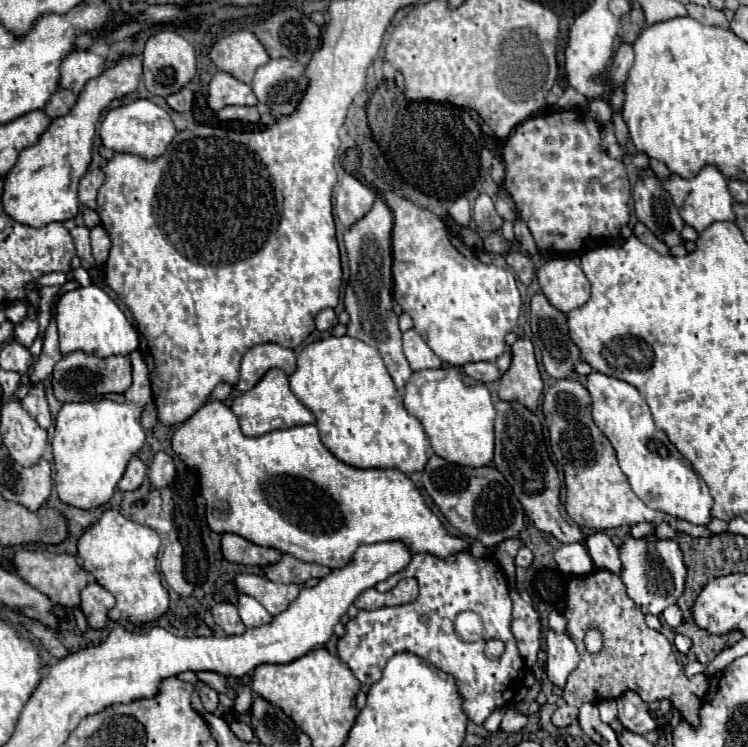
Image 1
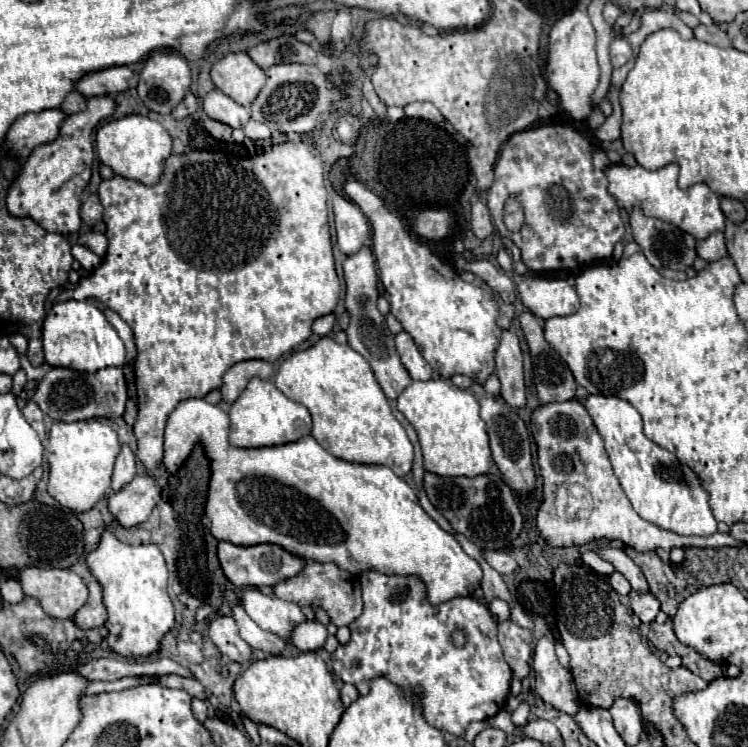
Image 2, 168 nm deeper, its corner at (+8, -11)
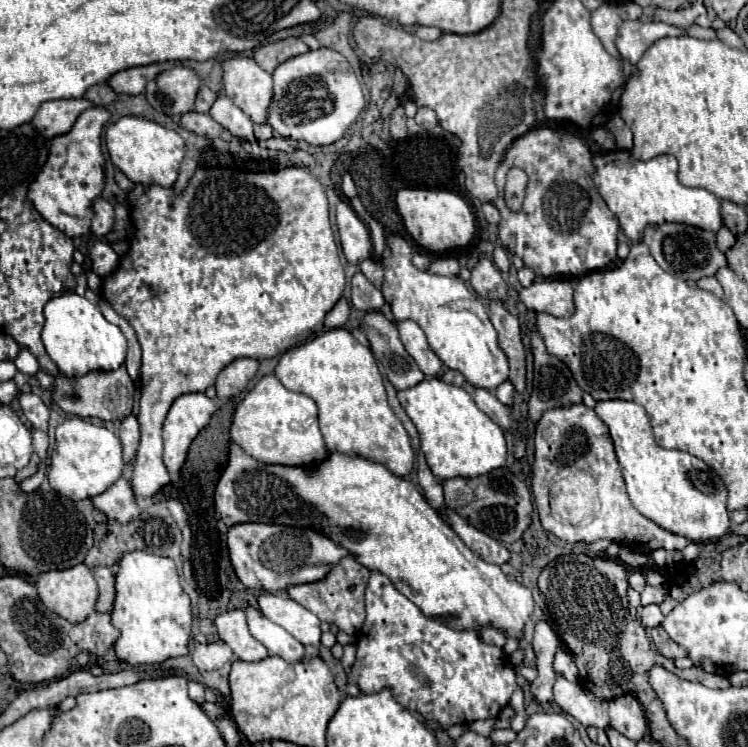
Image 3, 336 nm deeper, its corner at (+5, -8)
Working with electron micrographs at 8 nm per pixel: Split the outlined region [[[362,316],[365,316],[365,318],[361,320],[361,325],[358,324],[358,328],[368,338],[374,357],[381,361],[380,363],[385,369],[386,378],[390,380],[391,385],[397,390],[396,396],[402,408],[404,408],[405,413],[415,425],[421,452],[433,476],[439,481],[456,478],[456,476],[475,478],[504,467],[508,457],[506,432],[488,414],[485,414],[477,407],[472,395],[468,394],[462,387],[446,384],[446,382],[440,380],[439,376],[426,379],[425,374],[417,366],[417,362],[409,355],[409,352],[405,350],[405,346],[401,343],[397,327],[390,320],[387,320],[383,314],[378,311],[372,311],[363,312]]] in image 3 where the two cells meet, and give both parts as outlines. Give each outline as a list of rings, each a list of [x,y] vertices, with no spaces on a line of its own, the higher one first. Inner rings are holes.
[[[378,311],[363,312],[362,316],[365,316],[361,320],[361,325],[358,324],[360,331],[363,331],[365,337],[370,342],[370,349],[374,353],[374,357],[378,358],[385,369],[386,378],[390,380],[390,383],[397,391],[406,390],[406,388],[412,388],[419,382],[426,379],[425,374],[421,372],[417,362],[409,355],[409,352],[405,350],[405,346],[401,343],[397,327],[387,320],[387,318]]]
[[[438,376],[397,391],[396,396],[415,425],[421,452],[439,481],[456,476],[475,478],[505,466],[508,457],[506,432],[477,407],[472,395],[462,387],[446,384]]]

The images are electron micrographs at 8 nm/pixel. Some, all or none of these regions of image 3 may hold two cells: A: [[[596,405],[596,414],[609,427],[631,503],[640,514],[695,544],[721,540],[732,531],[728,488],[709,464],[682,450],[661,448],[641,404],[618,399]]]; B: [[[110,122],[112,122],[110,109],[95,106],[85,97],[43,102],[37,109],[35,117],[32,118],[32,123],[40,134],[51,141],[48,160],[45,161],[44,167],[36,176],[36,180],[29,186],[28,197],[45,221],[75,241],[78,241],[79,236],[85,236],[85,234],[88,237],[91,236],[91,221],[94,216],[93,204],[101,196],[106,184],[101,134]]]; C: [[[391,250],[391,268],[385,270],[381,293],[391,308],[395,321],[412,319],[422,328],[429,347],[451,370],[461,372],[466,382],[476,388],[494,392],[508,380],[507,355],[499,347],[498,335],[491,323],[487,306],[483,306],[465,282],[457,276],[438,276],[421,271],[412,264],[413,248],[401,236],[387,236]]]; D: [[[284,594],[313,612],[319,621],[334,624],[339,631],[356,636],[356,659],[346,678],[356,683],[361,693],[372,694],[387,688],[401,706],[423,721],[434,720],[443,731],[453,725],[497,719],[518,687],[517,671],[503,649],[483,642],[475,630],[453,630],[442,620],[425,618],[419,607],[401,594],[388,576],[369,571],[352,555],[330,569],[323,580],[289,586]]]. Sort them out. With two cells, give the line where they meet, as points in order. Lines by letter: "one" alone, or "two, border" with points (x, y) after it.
A: one
B: two, border (93, 105), (85, 109), (66, 132), (56, 135), (51, 140)
C: one
D: two, border (371, 571), (367, 577), (363, 595), (365, 619), (356, 635)

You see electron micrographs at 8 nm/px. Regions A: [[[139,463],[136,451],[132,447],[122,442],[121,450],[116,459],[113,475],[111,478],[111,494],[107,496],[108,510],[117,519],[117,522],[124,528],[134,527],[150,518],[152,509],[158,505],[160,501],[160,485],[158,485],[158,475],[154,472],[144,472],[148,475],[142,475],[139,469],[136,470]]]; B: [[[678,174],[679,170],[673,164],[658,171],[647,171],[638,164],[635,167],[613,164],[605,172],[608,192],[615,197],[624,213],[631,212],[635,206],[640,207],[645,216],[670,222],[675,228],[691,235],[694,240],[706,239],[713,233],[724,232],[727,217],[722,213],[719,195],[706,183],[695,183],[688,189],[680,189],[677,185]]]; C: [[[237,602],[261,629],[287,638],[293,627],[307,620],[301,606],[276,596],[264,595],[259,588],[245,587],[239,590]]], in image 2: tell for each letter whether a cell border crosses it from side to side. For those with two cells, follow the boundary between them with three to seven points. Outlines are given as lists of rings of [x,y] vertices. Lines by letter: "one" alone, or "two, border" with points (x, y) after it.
A: two, border (139, 472), (122, 488), (112, 493)
B: one
C: one

